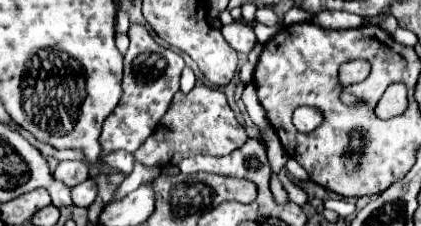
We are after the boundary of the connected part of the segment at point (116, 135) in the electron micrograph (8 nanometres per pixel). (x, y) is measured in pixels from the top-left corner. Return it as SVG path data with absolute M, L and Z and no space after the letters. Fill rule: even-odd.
M131 25L129 41L129 49L123 57L123 97L113 109L113 113L105 119L99 137L101 155L97 161L101 165L105 165L107 153L119 149L133 153L143 145L143 141L155 131L161 117L167 113L173 95L179 91L179 77L185 67L181 55L155 43L145 25Z

